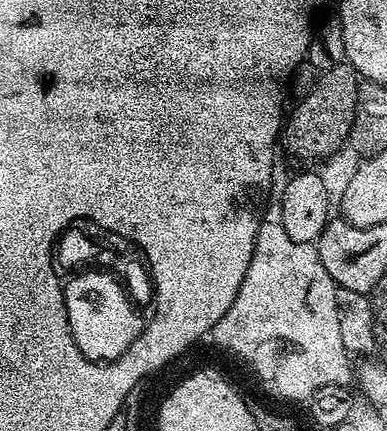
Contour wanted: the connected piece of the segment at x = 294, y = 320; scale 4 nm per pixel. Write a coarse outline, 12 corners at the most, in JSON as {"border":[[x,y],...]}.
{"border":[[260,223],[221,347],[307,402],[348,386],[339,288],[316,245]]}

